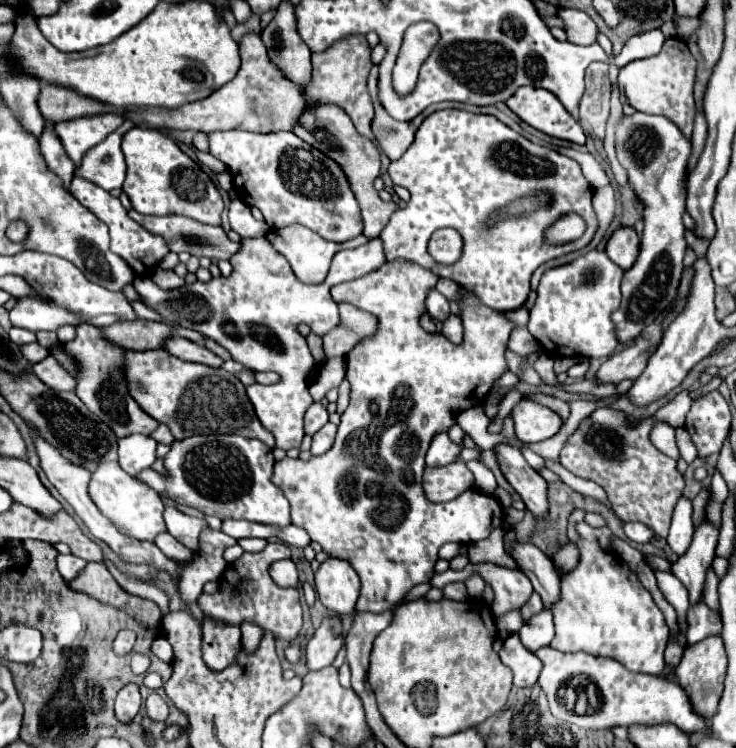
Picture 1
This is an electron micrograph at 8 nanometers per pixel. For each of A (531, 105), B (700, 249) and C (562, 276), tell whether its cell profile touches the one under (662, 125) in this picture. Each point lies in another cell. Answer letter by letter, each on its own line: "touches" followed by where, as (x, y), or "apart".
A: apart
B: touches (684, 237)
C: touches (615, 310)

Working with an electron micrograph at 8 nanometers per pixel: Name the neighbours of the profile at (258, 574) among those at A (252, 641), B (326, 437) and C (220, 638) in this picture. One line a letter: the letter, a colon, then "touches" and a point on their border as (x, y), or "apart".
A: touches (253, 624)
B: apart
C: touches (221, 621)

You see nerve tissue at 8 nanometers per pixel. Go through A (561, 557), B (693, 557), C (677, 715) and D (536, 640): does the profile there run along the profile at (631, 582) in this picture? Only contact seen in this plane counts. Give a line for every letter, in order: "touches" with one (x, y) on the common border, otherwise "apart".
A: touches (578, 553)
B: apart
C: touches (606, 657)
D: touches (554, 626)

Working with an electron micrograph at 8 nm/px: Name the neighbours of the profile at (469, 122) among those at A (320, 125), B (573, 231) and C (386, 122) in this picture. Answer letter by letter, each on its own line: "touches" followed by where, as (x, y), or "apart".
A: touches (389, 219)
B: touches (558, 220)
C: touches (412, 142)

